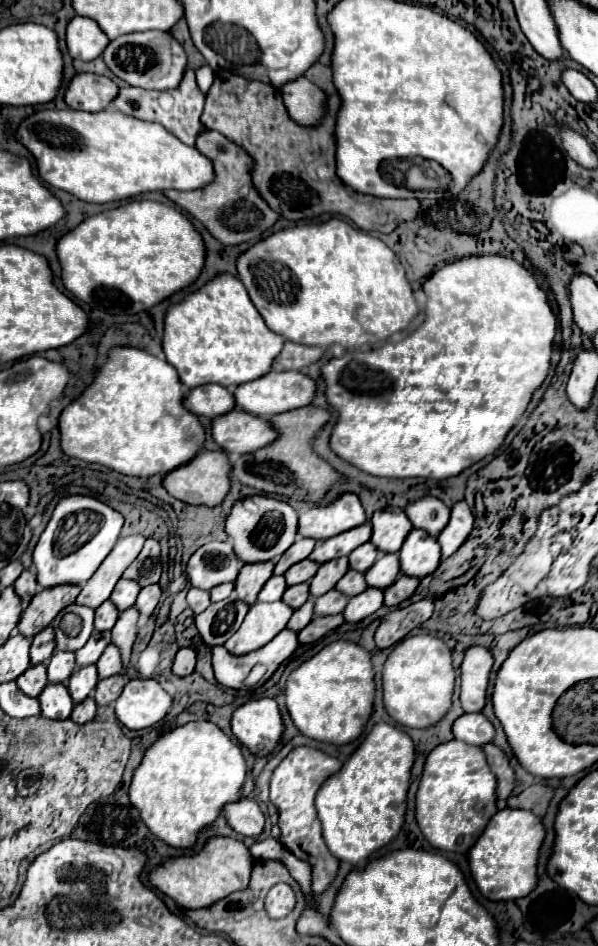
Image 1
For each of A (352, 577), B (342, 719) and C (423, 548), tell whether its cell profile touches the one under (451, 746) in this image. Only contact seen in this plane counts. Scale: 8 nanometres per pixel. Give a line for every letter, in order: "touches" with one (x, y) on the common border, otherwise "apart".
A: apart
B: apart
C: apart

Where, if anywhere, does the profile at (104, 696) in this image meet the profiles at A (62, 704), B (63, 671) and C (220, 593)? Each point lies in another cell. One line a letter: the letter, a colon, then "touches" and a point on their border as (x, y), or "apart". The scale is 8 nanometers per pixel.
A: apart
B: apart
C: apart

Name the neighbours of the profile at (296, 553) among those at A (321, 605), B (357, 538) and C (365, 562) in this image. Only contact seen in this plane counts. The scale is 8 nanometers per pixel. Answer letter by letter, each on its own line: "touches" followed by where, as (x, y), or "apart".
A: apart
B: touches (313, 550)
C: apart

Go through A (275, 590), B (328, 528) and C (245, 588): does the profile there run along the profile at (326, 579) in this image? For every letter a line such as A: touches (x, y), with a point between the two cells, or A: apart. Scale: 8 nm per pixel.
A: apart
B: apart
C: apart

